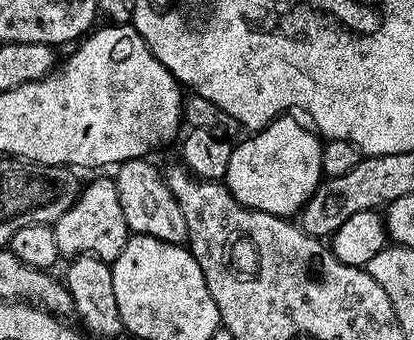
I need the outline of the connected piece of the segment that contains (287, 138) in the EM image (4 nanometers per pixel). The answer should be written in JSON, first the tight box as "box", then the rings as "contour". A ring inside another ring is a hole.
{"box":[223,116,322,219],"contour":[[[279,116],[267,128],[256,130],[246,136],[246,141],[238,140],[233,145],[223,184],[240,205],[289,219],[300,214],[321,184],[322,138],[308,124],[300,125],[293,117],[296,116]]]}

